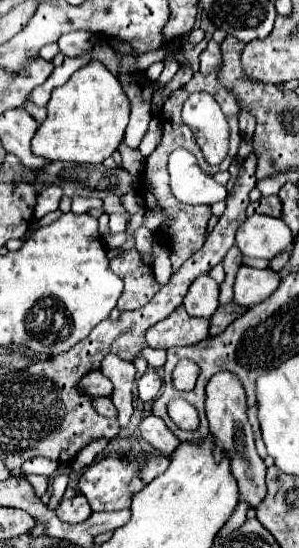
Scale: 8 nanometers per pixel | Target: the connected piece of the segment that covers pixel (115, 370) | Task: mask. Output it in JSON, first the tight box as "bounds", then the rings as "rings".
{"bounds":[101,353,135,427],"rings":[[[109,353],[105,359],[103,359],[103,365],[101,365],[101,371],[103,375],[107,375],[113,385],[115,385],[115,391],[111,395],[111,401],[113,405],[117,407],[117,413],[119,413],[119,423],[121,427],[125,427],[129,423],[129,417],[133,413],[133,405],[131,405],[131,399],[133,399],[133,381],[135,381],[135,367],[133,363],[129,361],[123,361],[121,357],[115,357],[113,353]]]}

